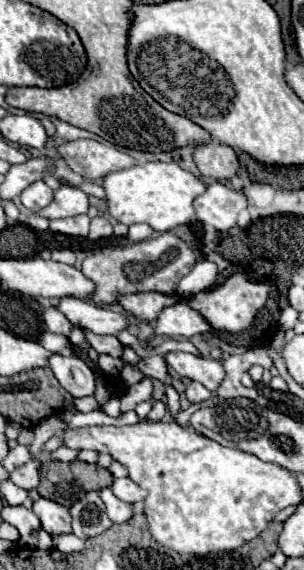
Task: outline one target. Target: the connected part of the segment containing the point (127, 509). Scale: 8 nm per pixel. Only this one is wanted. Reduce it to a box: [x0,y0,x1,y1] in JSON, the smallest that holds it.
[99,488,133,522]

